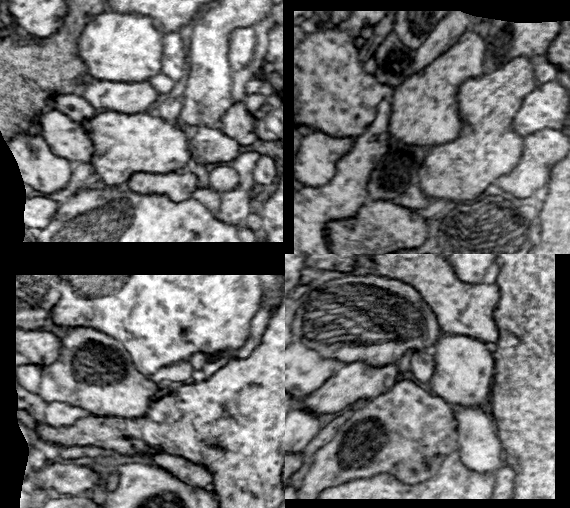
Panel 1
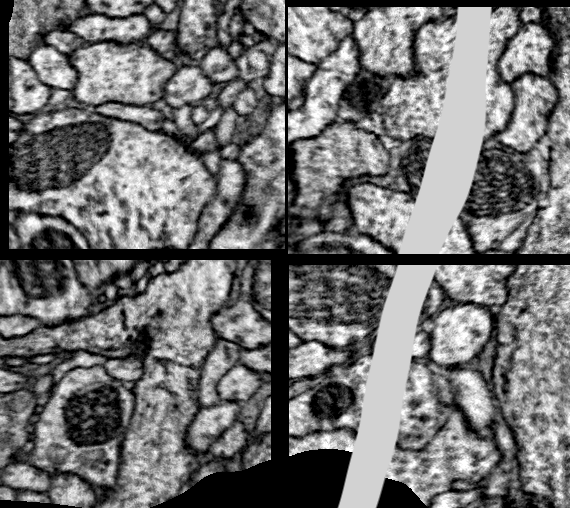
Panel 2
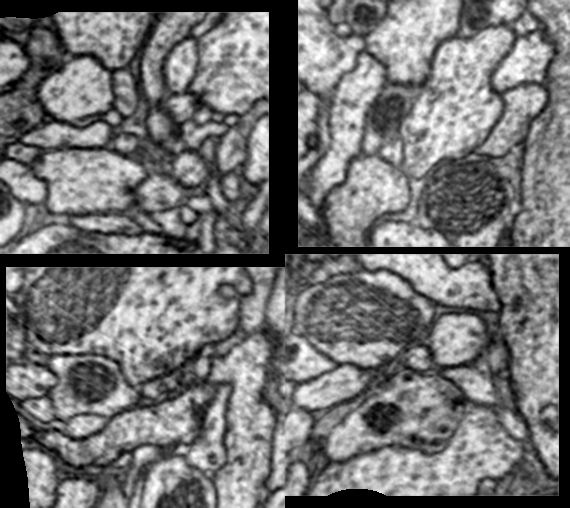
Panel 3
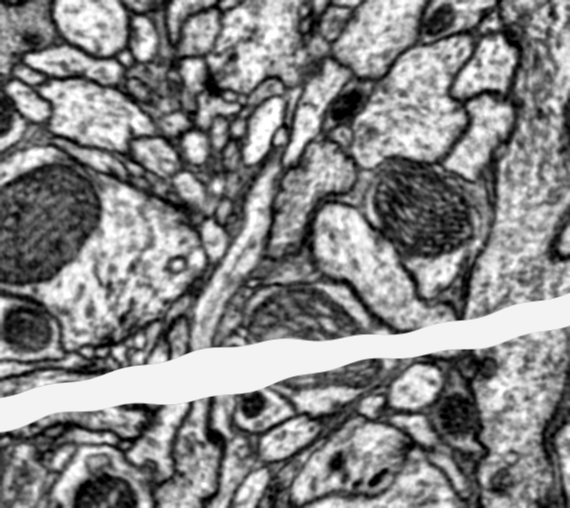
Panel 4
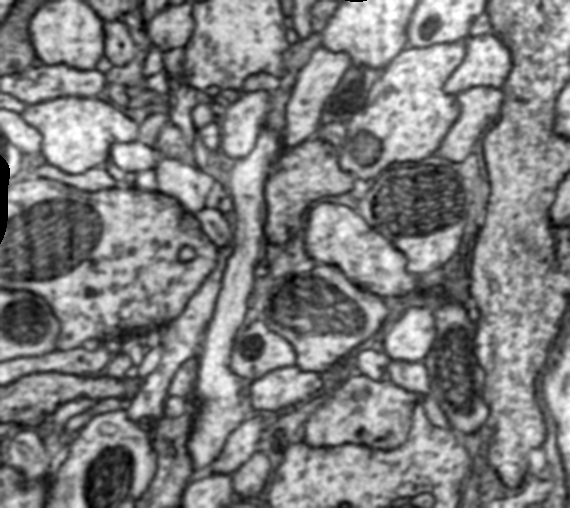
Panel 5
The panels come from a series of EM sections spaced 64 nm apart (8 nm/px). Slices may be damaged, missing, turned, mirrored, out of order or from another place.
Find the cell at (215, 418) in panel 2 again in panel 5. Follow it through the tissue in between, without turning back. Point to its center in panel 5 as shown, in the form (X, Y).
(205, 502)

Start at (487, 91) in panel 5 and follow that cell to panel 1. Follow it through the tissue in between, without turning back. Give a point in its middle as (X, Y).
(542, 151)

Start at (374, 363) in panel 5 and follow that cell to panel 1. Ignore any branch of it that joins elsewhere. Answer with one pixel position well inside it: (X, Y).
(422, 366)

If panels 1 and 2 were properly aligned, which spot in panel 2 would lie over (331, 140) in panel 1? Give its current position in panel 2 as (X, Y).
(298, 65)

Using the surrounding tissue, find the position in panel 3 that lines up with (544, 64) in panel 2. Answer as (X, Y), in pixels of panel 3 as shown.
(543, 74)

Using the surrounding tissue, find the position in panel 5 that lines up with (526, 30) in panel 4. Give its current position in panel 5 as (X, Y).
(519, 36)

